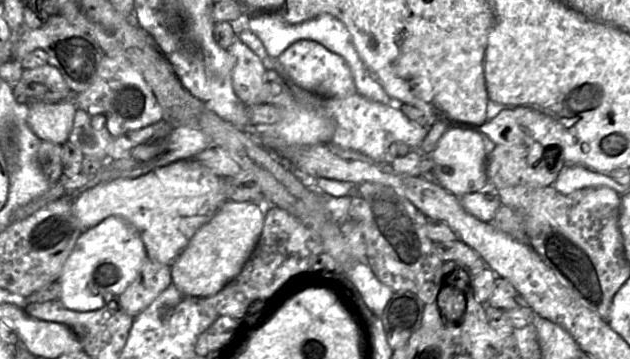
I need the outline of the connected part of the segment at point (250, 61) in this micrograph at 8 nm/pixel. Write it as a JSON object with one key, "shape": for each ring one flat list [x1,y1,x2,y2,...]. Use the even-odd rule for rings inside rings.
{"shape":[[237,36,227,49,236,59,233,70,233,88,247,106,259,103,260,85,267,64]]}

